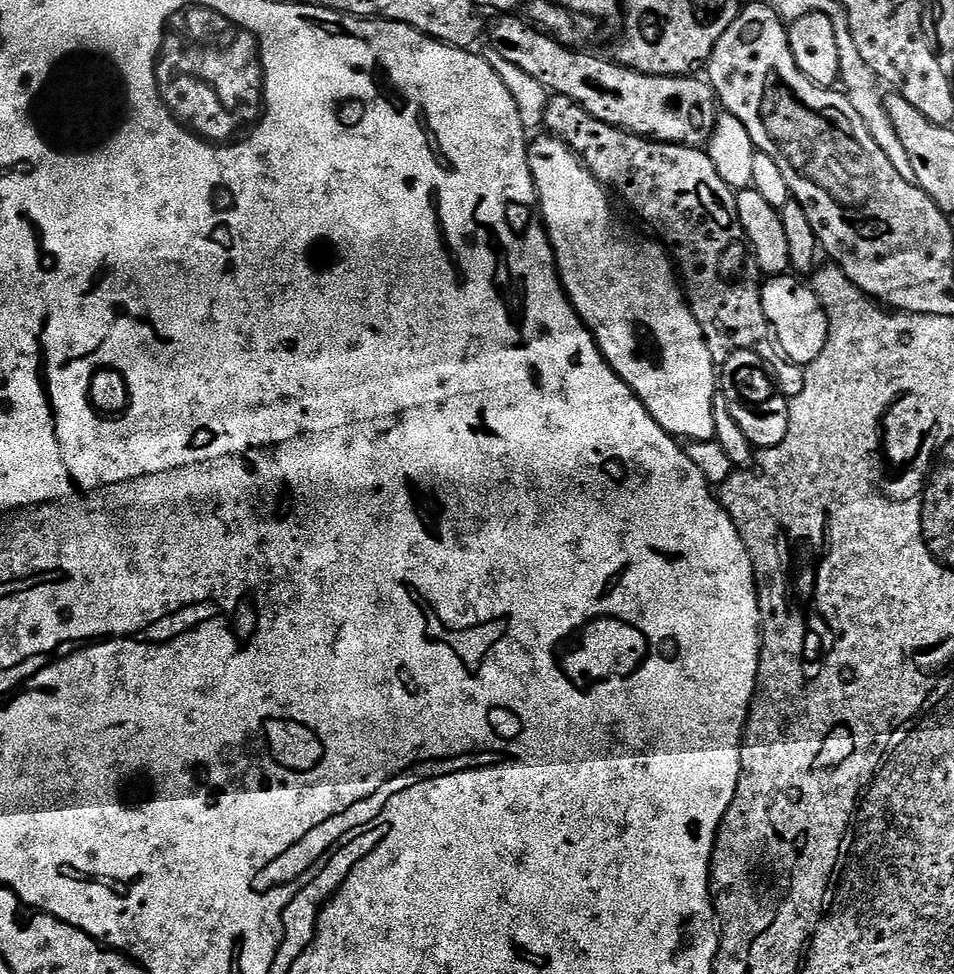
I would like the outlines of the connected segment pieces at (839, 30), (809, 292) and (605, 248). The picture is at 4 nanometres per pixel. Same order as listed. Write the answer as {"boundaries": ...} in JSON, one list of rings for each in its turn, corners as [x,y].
{"boundaries":[[[[834,2],[823,5],[822,10],[828,15],[834,26],[834,38],[838,42],[838,62],[840,63],[839,83],[842,85],[844,95],[847,96],[850,106],[854,106],[854,110],[858,110],[862,122],[866,122],[866,130],[870,130],[870,138],[874,138],[874,142],[878,142],[882,154],[886,154],[886,158],[890,158],[894,170],[898,170],[898,174],[902,174],[902,178],[906,178],[906,182],[914,184],[916,175],[912,159],[910,154],[906,154],[906,146],[902,142],[902,138],[898,138],[898,134],[888,117],[888,111],[884,105],[885,93],[880,92],[880,88],[882,89],[881,81],[876,79],[874,70],[870,70],[870,66],[866,66],[862,53],[858,51],[858,46],[854,46],[854,34],[850,34],[846,14]]],[[[792,274],[774,276],[763,281],[760,289],[762,310],[768,319],[769,329],[780,348],[799,366],[807,366],[822,354],[828,341],[828,319],[811,283],[802,281]]],[[[551,134],[540,135],[544,136],[538,137],[537,140],[533,139],[528,145],[528,161],[530,162],[532,177],[536,183],[536,198],[540,218],[544,221],[544,229],[548,232],[548,240],[552,243],[552,253],[556,255],[556,268],[560,271],[560,280],[564,283],[564,291],[567,292],[569,300],[576,307],[579,316],[584,319],[585,326],[592,332],[597,346],[600,347],[600,353],[607,360],[613,372],[617,372],[622,378],[622,382],[626,382],[626,386],[630,386],[630,390],[644,403],[646,410],[654,418],[654,422],[658,422],[658,426],[662,426],[662,430],[666,430],[671,436],[677,438],[685,436],[685,441],[688,442],[713,439],[716,434],[716,427],[714,426],[712,401],[718,396],[718,365],[713,362],[710,350],[706,346],[704,331],[698,326],[692,308],[688,305],[686,293],[678,279],[678,269],[668,249],[664,247],[663,243],[657,242],[655,239],[652,239],[653,241],[639,240],[636,236],[627,236],[620,229],[620,224],[616,221],[615,214],[612,213],[612,204],[608,201],[609,189],[597,180],[593,172],[584,165],[584,161],[568,145]]]]}

